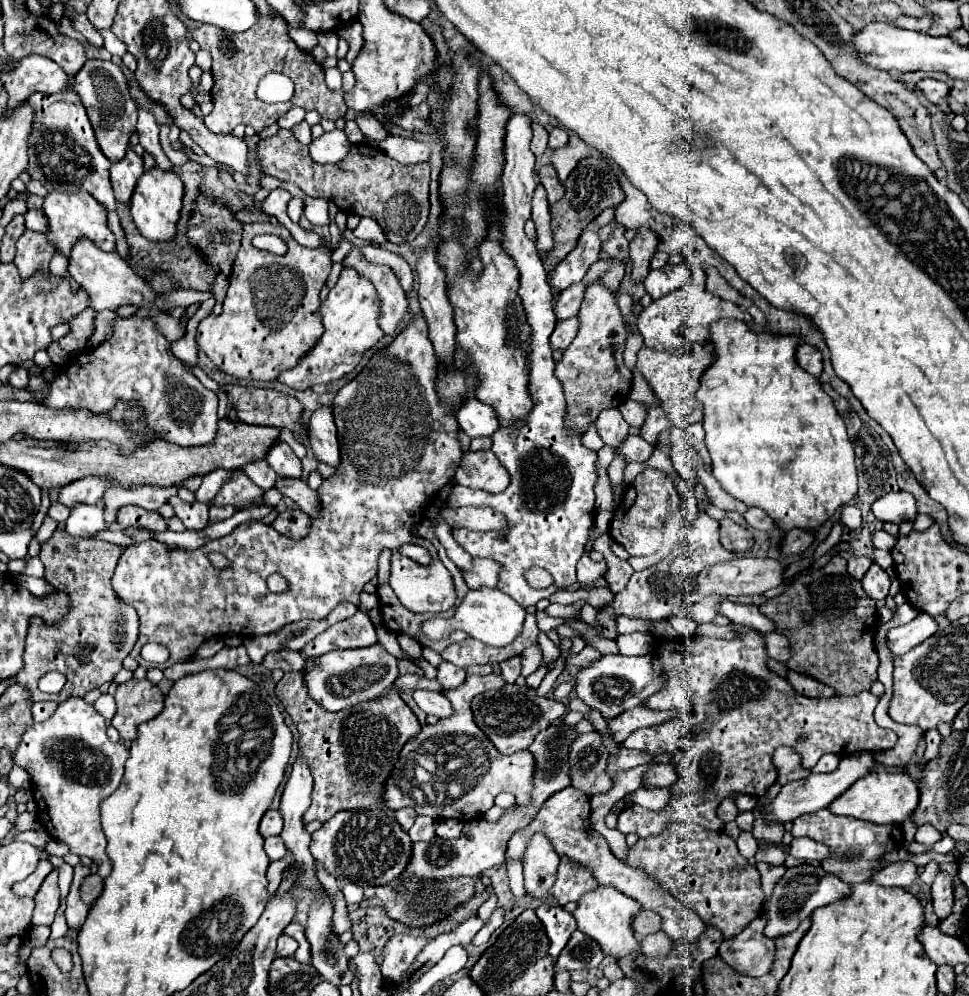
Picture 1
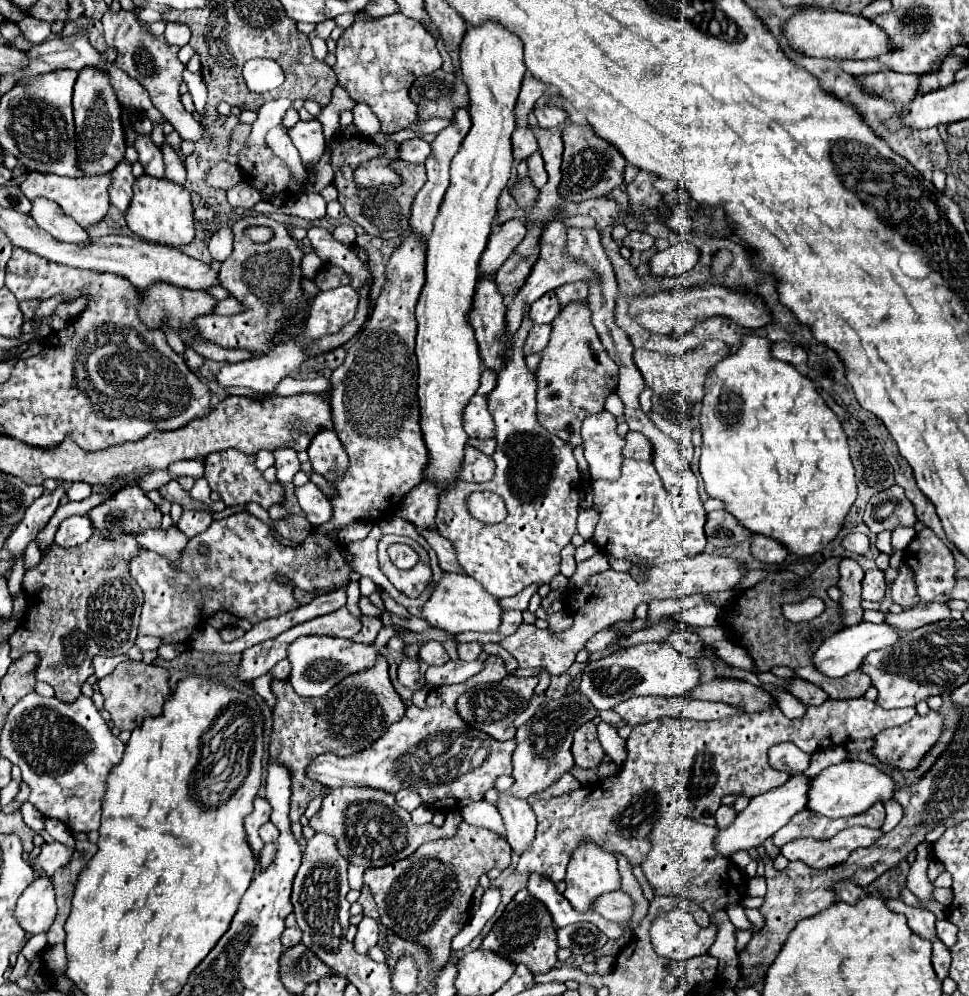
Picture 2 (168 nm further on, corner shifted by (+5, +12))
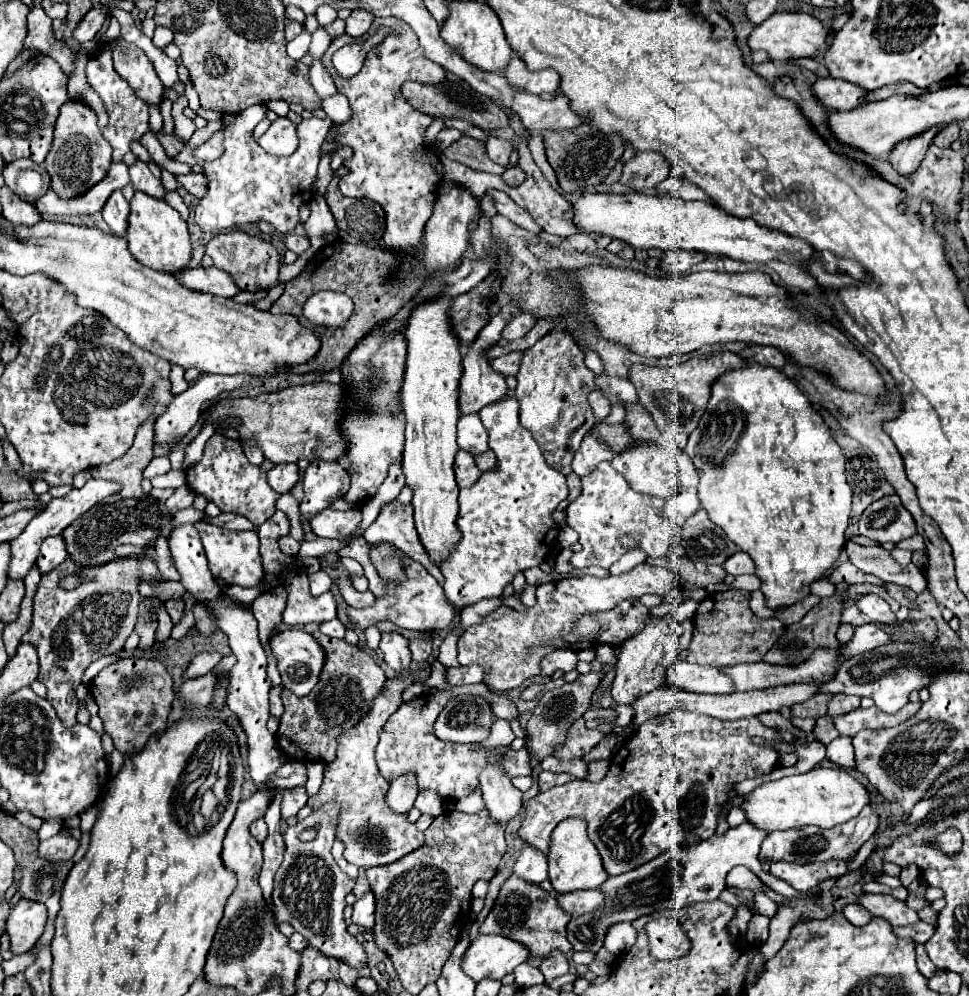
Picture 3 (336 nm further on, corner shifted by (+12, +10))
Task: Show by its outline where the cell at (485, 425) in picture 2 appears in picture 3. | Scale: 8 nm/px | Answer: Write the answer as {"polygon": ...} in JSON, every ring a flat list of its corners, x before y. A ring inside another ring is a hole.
{"polygon":[[464,414,458,422,458,446,470,454,488,450,488,432,478,414]]}

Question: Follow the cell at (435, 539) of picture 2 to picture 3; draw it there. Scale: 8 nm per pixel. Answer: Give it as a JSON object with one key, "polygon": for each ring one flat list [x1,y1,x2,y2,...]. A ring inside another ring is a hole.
{"polygon":[[392,500,392,504,386,504,380,510,380,516,376,522,364,532,366,542,392,542,396,544,406,556,420,562,438,582,444,580,440,566,436,566,424,544,420,542,418,530,414,526,414,512,412,506,402,506,398,500]]}

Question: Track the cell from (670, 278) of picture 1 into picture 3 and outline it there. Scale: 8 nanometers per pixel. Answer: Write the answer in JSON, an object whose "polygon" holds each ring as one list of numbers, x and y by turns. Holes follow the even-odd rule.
{"polygon":[[668,250,660,260,660,270,666,274,684,274,692,270,694,264,702,262,706,254,690,252,690,250]]}

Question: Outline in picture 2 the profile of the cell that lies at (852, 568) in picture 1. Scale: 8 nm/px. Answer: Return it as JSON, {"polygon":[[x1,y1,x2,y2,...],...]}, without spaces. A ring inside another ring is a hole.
{"polygon":[[851,558,841,560,839,572,841,572,841,580,837,582,837,588,841,590,839,608,843,610,843,626,853,626,853,624,859,624,861,616,863,616,863,610,861,610,861,580,863,580,865,572]]}

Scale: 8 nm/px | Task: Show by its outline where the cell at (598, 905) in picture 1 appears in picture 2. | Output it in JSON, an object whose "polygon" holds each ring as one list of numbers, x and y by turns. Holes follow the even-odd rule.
{"polygon":[[583,840,581,846,577,846,577,850,573,850,573,854,571,854,567,874,565,874,565,884,567,884,567,890,563,892,563,896,571,902,571,906,575,910,587,912,587,910,591,910,595,898,599,898,605,892,619,890,621,876,617,872,617,858,611,852,601,850,595,842,591,844,589,840]]}

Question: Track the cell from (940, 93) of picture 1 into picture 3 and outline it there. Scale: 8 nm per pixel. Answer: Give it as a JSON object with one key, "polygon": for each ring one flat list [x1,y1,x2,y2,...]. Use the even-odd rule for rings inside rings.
{"polygon":[[818,78,814,82,814,94,832,110,854,110,868,104,868,90,838,78]]}

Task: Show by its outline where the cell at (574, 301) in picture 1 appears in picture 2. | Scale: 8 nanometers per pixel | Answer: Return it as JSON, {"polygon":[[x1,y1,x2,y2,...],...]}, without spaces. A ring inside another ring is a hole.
{"polygon":[[549,292,543,298,539,298,537,302,533,302,529,314,531,314,533,324,549,324,549,322,553,322,553,318,559,314,559,300,557,300,555,292]]}

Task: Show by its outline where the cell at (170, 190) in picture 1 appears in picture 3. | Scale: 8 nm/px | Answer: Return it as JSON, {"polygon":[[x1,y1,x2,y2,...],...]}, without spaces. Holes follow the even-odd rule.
{"polygon":[[136,192,130,202,130,216,128,216,128,230,126,240,132,256,154,270,176,272,186,268,190,262,190,238,188,238,188,224,174,210,166,200,148,196,146,192]]}

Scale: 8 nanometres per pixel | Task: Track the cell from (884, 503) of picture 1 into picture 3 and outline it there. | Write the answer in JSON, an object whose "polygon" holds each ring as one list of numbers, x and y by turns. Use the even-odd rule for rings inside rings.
{"polygon":[[896,494,872,502,860,516,860,534,874,542,900,542,916,534,916,524]]}

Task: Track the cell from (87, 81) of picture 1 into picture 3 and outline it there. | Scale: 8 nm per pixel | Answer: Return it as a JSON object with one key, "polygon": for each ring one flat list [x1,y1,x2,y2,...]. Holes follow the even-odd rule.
{"polygon":[[68,100,62,104,60,116,56,120,52,152,48,154,50,156,44,162,44,168,52,178,54,192,58,192,58,196,64,198,84,194,88,188,98,184,98,180,106,176,108,166,112,162,112,146,98,128,96,112,82,100]]}

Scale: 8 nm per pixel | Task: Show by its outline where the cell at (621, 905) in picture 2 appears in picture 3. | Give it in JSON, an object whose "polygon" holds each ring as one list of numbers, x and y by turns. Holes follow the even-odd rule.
{"polygon":[[580,890,568,896,558,896,558,904,570,916,580,916,596,912,600,906,604,906,604,898,606,894,602,890]]}

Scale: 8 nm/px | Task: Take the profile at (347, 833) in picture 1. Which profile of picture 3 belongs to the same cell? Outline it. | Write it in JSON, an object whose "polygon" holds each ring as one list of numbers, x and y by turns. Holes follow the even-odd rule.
{"polygon":[[422,670,416,676,404,674,386,680,384,694,374,700,370,714,364,716,364,720,360,720,356,728,342,734,338,756,332,764,328,764,320,792,308,800,308,804,314,810,318,810,326,802,336,802,340,806,340,814,336,818,336,838,344,844,344,858,360,868,396,862,398,858,406,856,408,852,424,844,424,834,416,828,416,824,406,822,406,814,400,816,392,812,388,804,384,804,384,794,390,788,390,784,384,782,384,778,378,772,374,748,378,744,380,728,386,724,388,716,394,714,402,704,402,690,412,682,424,680,428,674,428,670]]}

